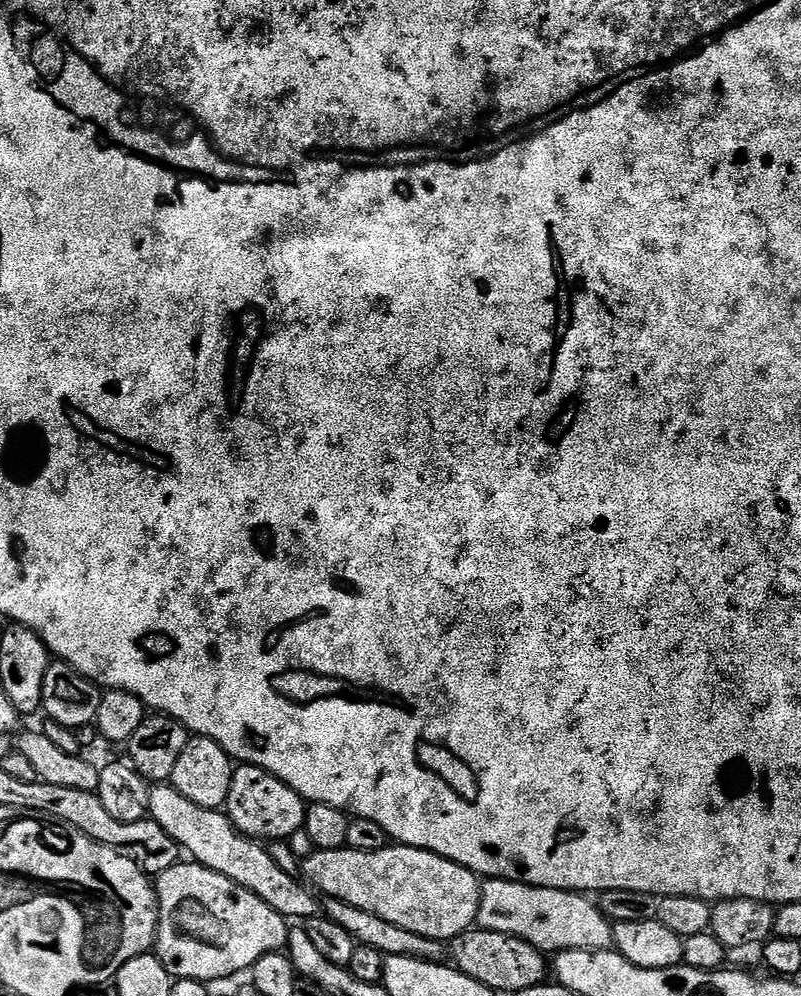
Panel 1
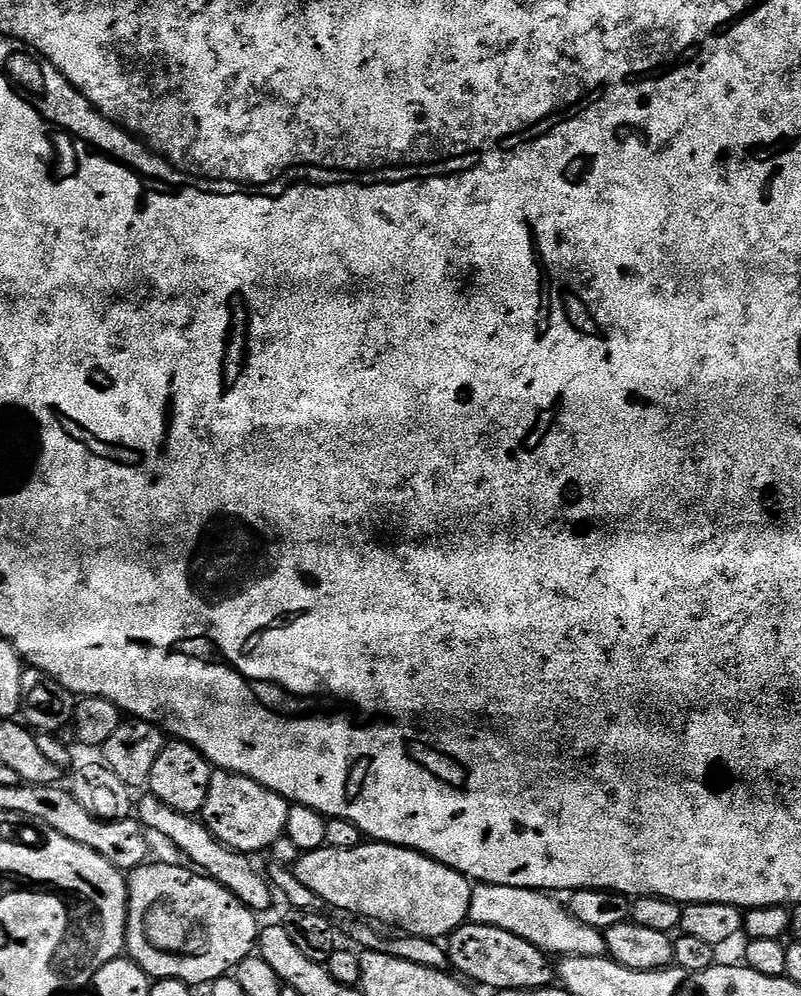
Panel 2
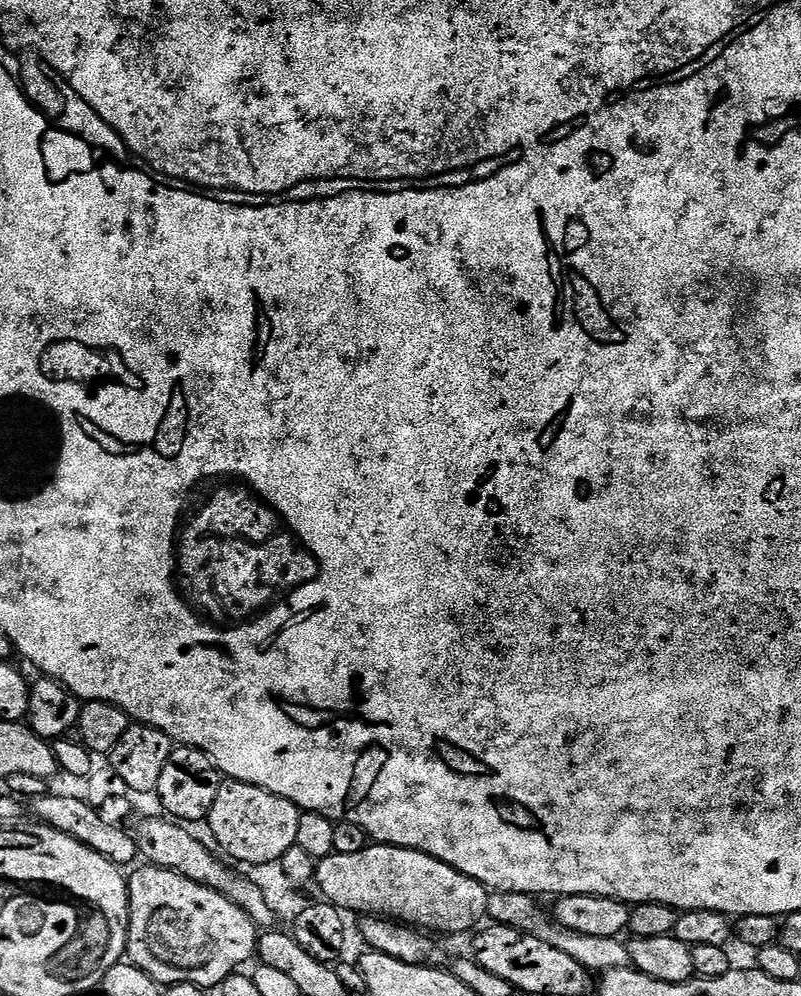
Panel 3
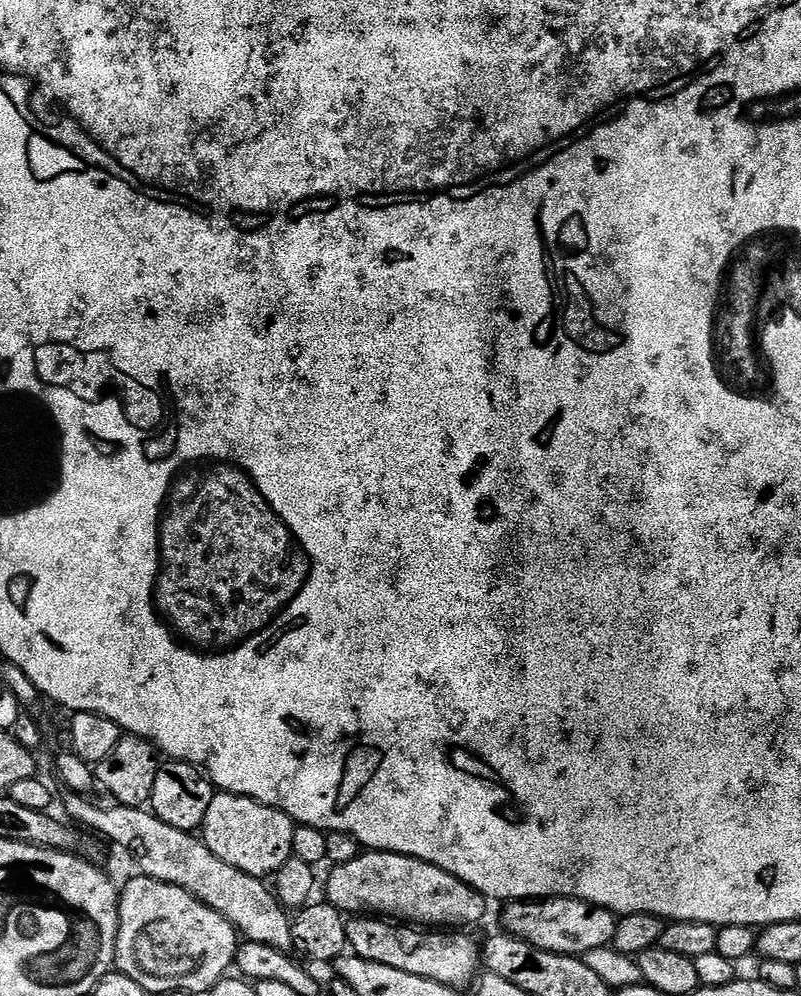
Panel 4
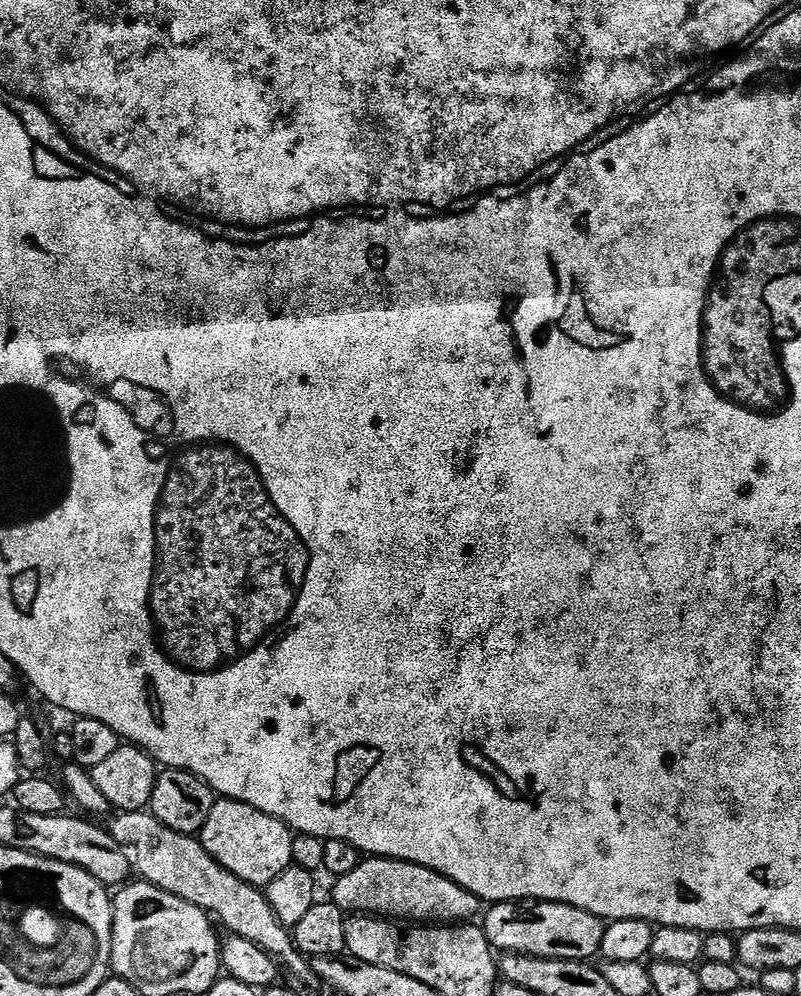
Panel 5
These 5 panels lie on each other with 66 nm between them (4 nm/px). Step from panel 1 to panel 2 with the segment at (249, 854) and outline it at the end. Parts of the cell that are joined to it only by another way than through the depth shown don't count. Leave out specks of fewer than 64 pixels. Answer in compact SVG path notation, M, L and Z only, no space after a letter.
M151 794L145 796L145 800L141 804L139 801L138 804L138 819L149 833L157 832L158 835L165 836L174 847L181 848L193 860L191 863L201 873L211 876L224 888L229 888L253 912L263 914L271 906L273 889L267 879L264 881L256 873L255 866L248 861L251 859L245 853L235 852L233 848L228 848L225 844L220 843L216 836L195 815L174 810Z

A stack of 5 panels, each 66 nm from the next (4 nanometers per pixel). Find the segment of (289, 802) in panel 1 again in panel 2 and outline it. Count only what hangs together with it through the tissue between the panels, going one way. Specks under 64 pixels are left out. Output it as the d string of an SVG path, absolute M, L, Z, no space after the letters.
M223 770L213 771L210 790L204 803L202 822L220 843L235 852L267 853L288 830L289 801L274 790L254 782L249 776L239 776Z

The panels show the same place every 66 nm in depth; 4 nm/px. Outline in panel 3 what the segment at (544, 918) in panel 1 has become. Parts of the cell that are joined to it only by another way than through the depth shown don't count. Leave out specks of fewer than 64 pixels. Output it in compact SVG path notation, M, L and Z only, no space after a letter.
M492 892L488 897L486 916L489 921L528 932L531 936L536 936L550 946L562 950L562 954L570 954L570 958L574 958L574 962L578 962L589 973L603 974L614 972L618 968L629 967L628 947L621 939L590 938L589 936L578 936L574 932L568 932L550 920L549 922L544 920L544 916L540 913L540 908L536 904L539 903L533 897L521 892Z

